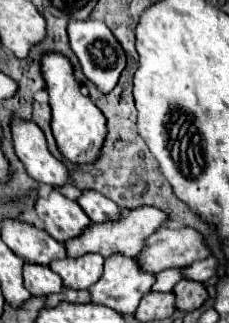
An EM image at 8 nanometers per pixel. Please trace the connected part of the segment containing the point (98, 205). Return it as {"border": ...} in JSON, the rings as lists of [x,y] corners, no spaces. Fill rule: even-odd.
{"border":[[[84,190],[78,204],[82,206],[82,210],[88,214],[88,218],[98,224],[98,222],[106,222],[106,220],[116,220],[118,212],[122,212],[112,200],[108,200],[106,196],[102,196],[100,192],[88,192]]]}

